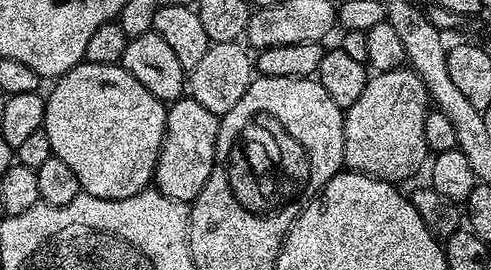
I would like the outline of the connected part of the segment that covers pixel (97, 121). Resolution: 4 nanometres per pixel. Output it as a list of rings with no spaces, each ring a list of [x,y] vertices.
[[[85,61],[76,65],[71,71],[64,73],[61,77],[56,78],[52,85],[53,90],[47,93],[45,97],[45,123],[43,128],[47,139],[51,139],[51,151],[54,157],[63,159],[63,163],[67,163],[67,167],[71,167],[71,171],[75,171],[75,179],[79,179],[82,190],[90,197],[110,201],[111,199],[131,199],[131,195],[139,195],[144,189],[150,188],[154,184],[153,172],[161,154],[161,144],[165,138],[166,102],[160,101],[155,95],[151,95],[151,91],[147,91],[147,87],[143,87],[143,83],[139,83],[139,79],[135,79],[135,75],[128,73],[120,63],[100,65],[99,63]]]

